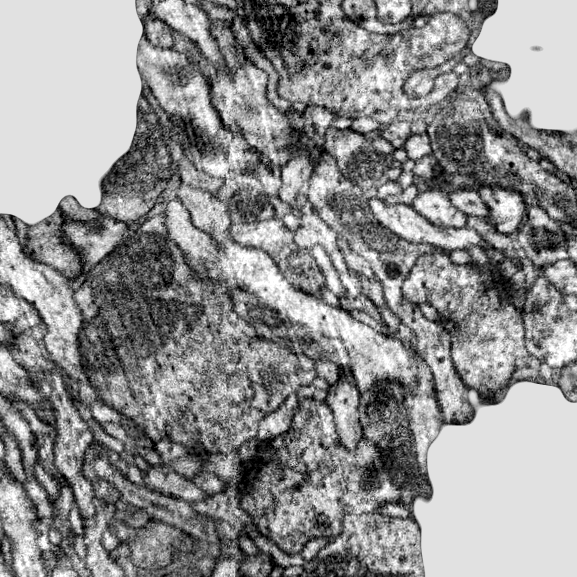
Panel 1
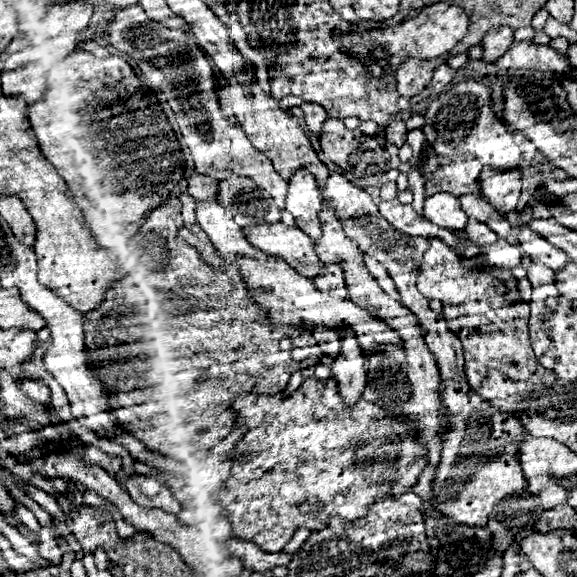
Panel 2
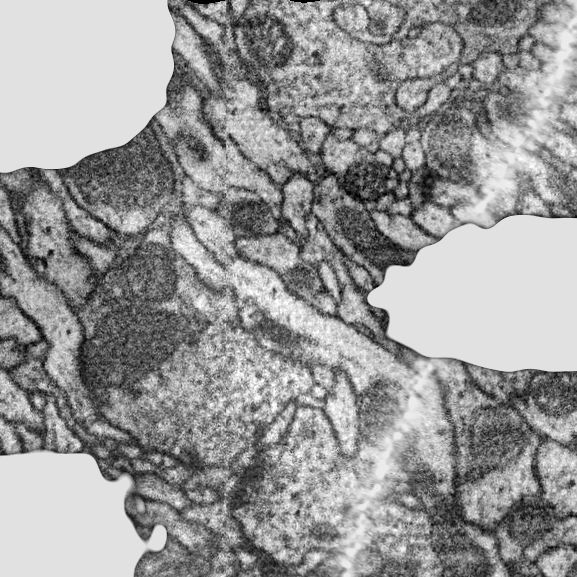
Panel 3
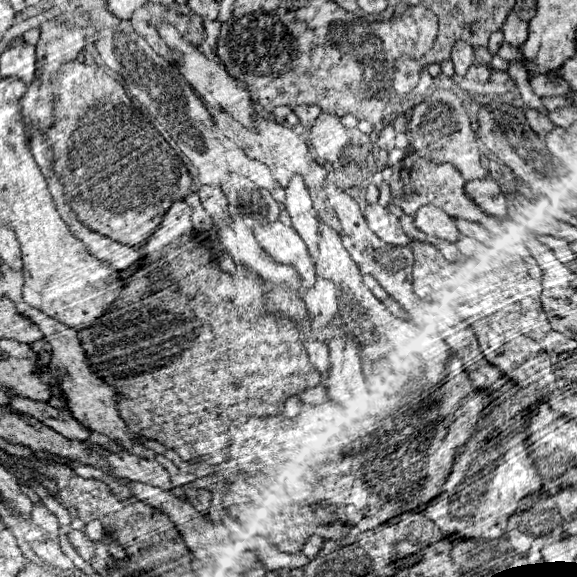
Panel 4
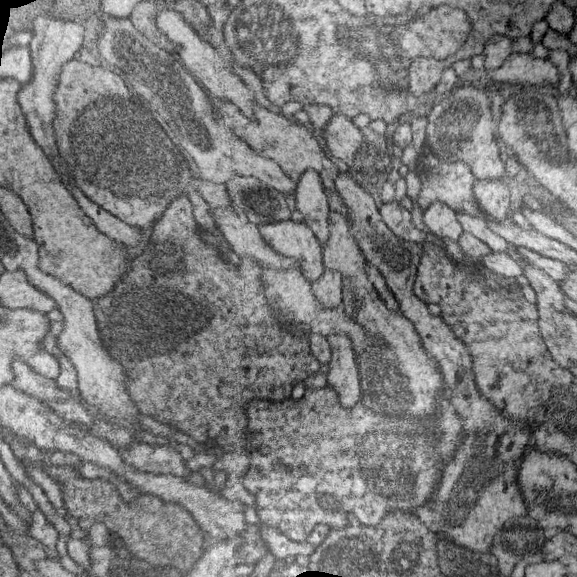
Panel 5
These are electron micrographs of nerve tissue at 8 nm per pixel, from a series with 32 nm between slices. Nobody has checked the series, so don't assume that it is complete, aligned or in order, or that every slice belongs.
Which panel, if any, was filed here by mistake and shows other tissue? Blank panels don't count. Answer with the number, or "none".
none

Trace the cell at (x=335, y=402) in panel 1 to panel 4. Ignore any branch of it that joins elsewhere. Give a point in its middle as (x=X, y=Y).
(x=346, y=384)

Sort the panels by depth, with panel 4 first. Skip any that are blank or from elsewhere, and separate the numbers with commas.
4, 5, 2, 3, 1

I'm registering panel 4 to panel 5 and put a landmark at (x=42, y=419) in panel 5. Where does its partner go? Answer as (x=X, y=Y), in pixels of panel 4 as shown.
(x=35, y=432)

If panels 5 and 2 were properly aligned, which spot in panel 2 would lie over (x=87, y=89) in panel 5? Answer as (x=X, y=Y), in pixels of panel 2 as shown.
(x=88, y=80)

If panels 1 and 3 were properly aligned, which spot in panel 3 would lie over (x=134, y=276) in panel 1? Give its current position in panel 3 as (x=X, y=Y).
(x=137, y=291)

